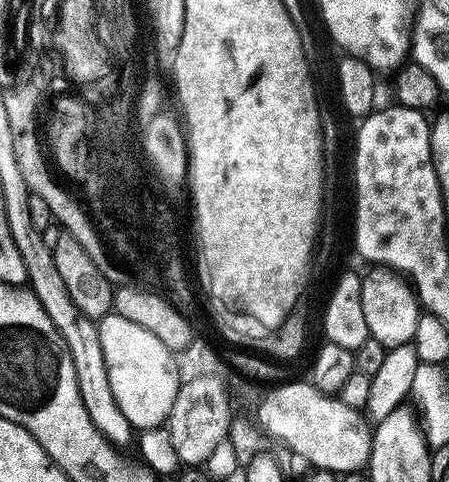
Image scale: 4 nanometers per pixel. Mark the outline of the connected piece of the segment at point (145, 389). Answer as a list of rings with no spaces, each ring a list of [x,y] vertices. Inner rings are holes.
[[[110,313],[97,323],[99,341],[103,347],[103,361],[107,363],[107,377],[111,383],[111,393],[115,395],[115,401],[119,409],[123,411],[123,417],[135,429],[148,429],[150,427],[162,426],[168,420],[171,409],[175,405],[177,390],[182,385],[182,376],[177,376],[177,363],[174,352],[159,341],[159,337],[147,333],[135,321],[127,321],[127,317]]]

